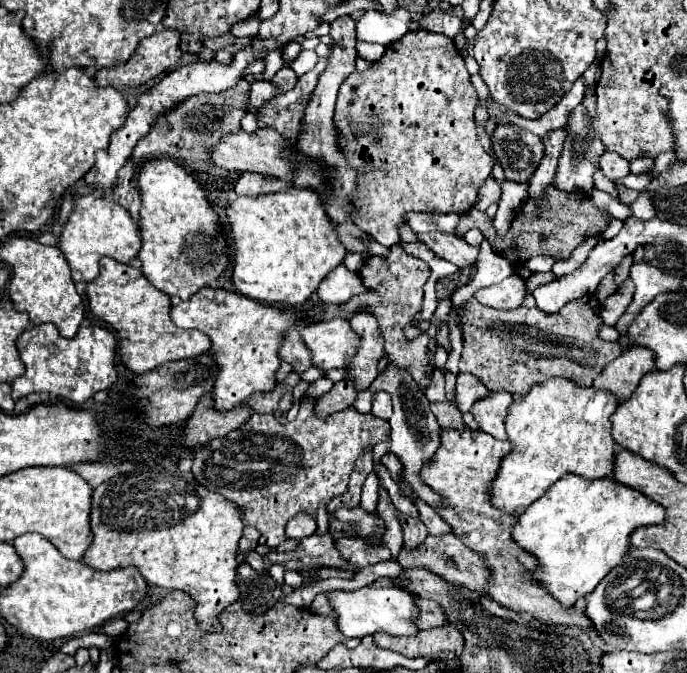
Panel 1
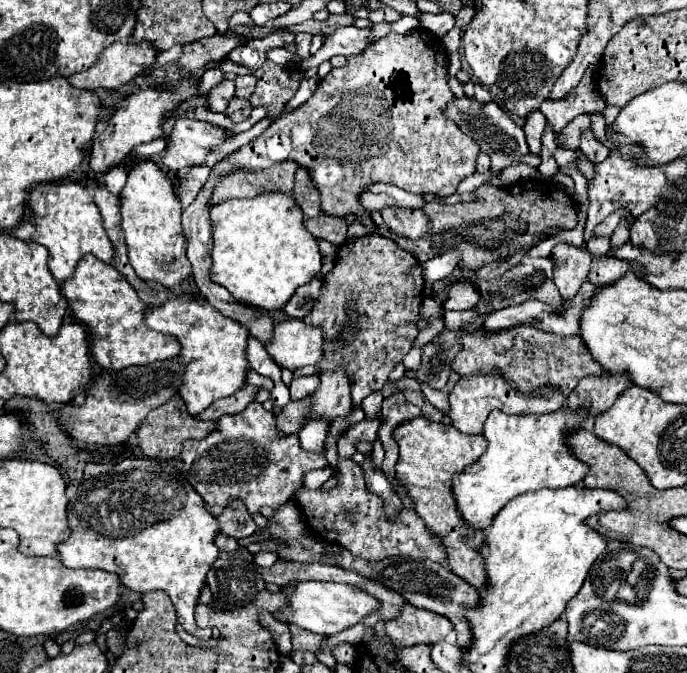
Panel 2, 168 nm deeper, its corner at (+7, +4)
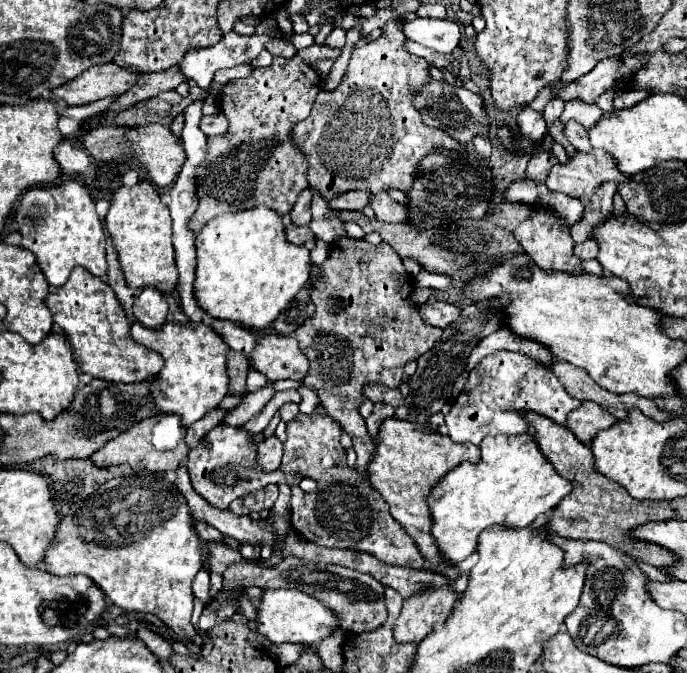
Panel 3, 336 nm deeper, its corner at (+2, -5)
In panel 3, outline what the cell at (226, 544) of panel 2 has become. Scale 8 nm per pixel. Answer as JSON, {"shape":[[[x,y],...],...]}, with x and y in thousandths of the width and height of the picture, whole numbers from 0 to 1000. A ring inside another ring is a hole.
{"shape":[[[284,776],[284,782],[287,782],[287,793],[290,793],[290,799],[293,799],[295,805],[301,805],[301,802],[322,802],[322,793],[319,793],[313,785],[307,785],[304,779],[298,779],[298,776]]]}

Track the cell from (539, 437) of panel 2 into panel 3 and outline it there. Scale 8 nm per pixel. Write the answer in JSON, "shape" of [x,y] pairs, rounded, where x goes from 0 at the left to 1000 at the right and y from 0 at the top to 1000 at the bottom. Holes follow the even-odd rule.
{"shape":[[[753,645],[753,648],[709,648],[700,657],[700,681],[694,689],[674,686],[659,701],[651,701],[624,731],[622,749],[627,761],[627,796],[648,829],[651,838],[668,838],[683,823],[691,820],[694,796],[715,785],[715,782],[732,782],[732,785],[764,785],[770,782],[785,764],[802,761],[822,734],[831,731],[828,713],[811,707],[805,701],[805,692],[793,678],[787,678],[787,669],[782,666],[773,645]]]}

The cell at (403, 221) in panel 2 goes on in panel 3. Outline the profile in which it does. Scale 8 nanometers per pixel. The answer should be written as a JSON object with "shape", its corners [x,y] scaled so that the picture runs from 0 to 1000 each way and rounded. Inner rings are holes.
{"shape":[[[563,285],[537,288],[537,306],[543,309],[552,330],[590,330],[590,309],[569,297]]]}

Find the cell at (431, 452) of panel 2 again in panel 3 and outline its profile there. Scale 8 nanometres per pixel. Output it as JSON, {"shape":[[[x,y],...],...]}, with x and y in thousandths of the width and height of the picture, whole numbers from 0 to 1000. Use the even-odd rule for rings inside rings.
{"shape":[[[578,621],[557,624],[543,657],[546,675],[534,689],[537,716],[555,731],[555,737],[566,749],[569,767],[604,802],[627,844],[645,847],[654,859],[665,859],[671,853],[665,841],[654,844],[654,838],[642,838],[642,832],[636,832],[630,796],[624,796],[624,755],[619,749],[619,737],[624,734],[624,725],[636,719],[636,713],[642,713],[642,707],[648,707],[648,701],[659,698],[665,689],[697,684],[697,666],[689,660],[665,660],[654,648],[645,648],[627,636],[613,636],[610,630],[595,630],[592,624]]]}

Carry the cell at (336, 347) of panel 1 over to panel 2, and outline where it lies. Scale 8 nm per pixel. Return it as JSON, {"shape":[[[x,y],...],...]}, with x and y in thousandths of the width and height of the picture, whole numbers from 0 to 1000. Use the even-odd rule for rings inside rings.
{"shape":[[[422,474],[402,483],[390,525],[416,548],[437,548],[443,542],[463,542],[472,530],[472,492],[445,483],[440,474]]]}

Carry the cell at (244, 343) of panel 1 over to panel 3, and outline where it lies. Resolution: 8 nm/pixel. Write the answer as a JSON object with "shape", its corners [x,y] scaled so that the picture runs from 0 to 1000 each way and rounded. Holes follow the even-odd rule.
{"shape":[[[194,478],[188,496],[199,511],[231,523],[231,529],[240,535],[240,544],[217,571],[217,582],[226,597],[223,615],[258,615],[263,618],[263,630],[275,636],[281,627],[298,618],[298,612],[316,606],[330,588],[333,562],[328,553],[328,535],[333,514],[304,484],[240,478],[231,487],[214,487]]]}

